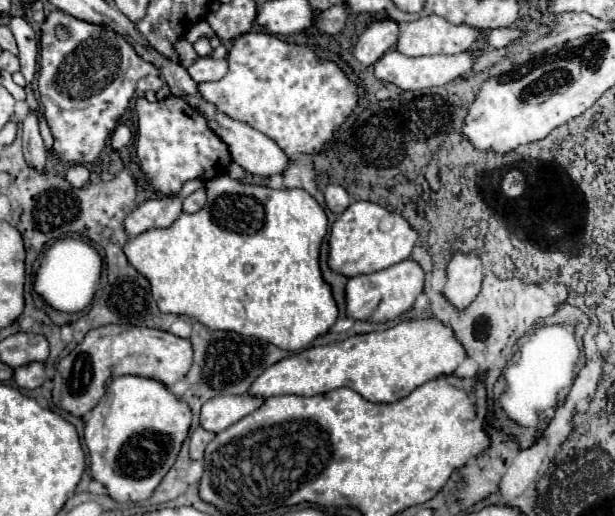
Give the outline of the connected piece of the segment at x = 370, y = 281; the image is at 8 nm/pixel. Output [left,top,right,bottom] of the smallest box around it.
[345,258,425,322]

